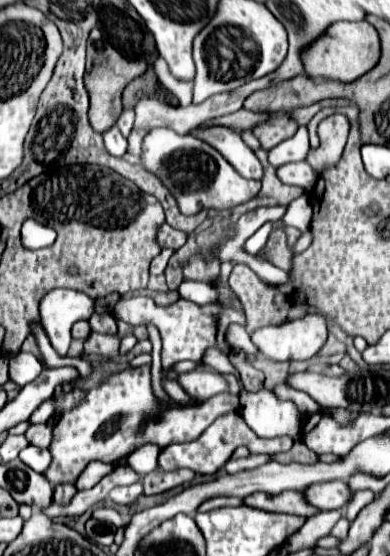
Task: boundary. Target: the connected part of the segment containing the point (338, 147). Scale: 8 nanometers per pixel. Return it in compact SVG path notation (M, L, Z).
M333 114L321 121L317 129L320 147L310 149L306 155L306 163L314 169L316 177L320 177L324 169L334 167L340 161L348 131L350 123L342 114Z

